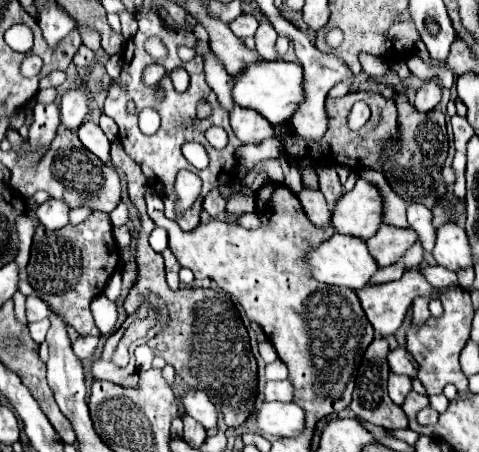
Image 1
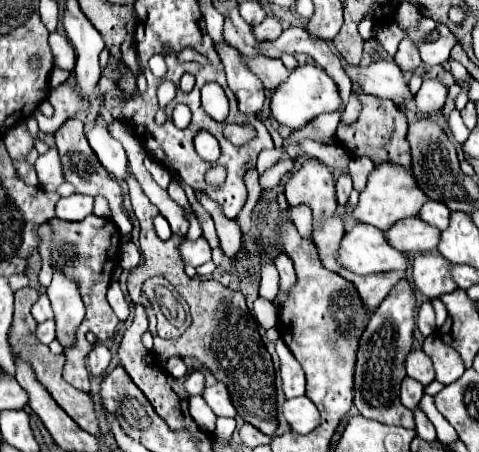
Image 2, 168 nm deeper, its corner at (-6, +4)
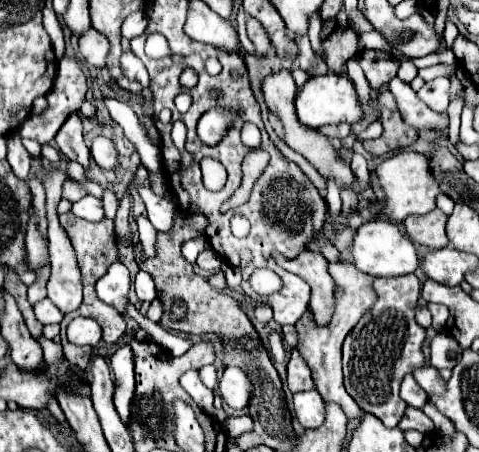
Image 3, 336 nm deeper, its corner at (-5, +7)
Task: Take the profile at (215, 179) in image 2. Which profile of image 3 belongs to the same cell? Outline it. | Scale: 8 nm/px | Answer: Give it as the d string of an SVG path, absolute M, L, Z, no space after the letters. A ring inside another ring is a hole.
M201 159L199 167L201 167L203 183L205 183L207 189L211 189L211 191L223 189L223 185L227 181L227 173L225 173L225 169L223 169L223 165L219 161L215 161L215 159Z

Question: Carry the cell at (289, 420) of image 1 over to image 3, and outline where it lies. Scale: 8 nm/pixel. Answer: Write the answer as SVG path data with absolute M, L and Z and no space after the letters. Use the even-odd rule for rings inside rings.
M303 391L293 395L295 403L295 413L297 419L301 421L303 427L307 429L317 429L325 421L325 401L321 403L321 395L317 391Z

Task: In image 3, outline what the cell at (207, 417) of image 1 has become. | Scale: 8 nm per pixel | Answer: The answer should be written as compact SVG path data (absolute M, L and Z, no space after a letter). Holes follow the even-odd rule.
M227 367L223 377L219 379L217 393L221 399L233 409L245 409L253 395L253 381L251 377L239 367Z

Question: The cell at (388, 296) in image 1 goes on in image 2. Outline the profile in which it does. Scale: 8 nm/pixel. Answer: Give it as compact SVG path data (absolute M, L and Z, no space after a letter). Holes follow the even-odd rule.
M418 254L412 262L414 270L414 290L422 296L434 300L442 294L450 294L456 290L454 280L450 280L450 262L444 260L440 254Z

